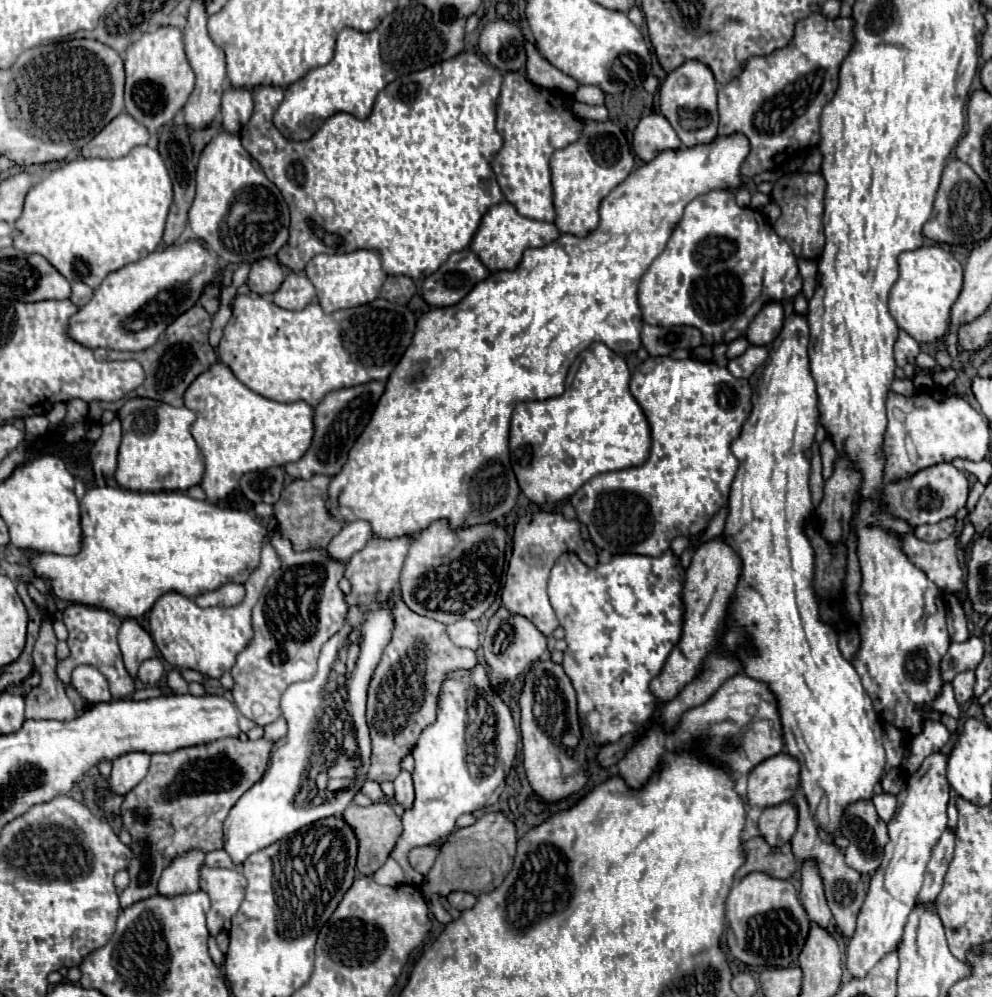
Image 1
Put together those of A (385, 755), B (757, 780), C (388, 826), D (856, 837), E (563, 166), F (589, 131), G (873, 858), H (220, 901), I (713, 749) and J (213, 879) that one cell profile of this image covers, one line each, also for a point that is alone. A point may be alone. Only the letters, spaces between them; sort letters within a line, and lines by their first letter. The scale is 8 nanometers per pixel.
A
B
C
D G
E F
H J
I

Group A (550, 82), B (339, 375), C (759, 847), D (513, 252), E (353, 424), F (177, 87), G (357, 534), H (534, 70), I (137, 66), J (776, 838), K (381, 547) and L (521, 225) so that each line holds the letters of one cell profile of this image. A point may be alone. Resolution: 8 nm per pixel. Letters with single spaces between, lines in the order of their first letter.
A H
B
C
D L
E
F I
G
J
K

